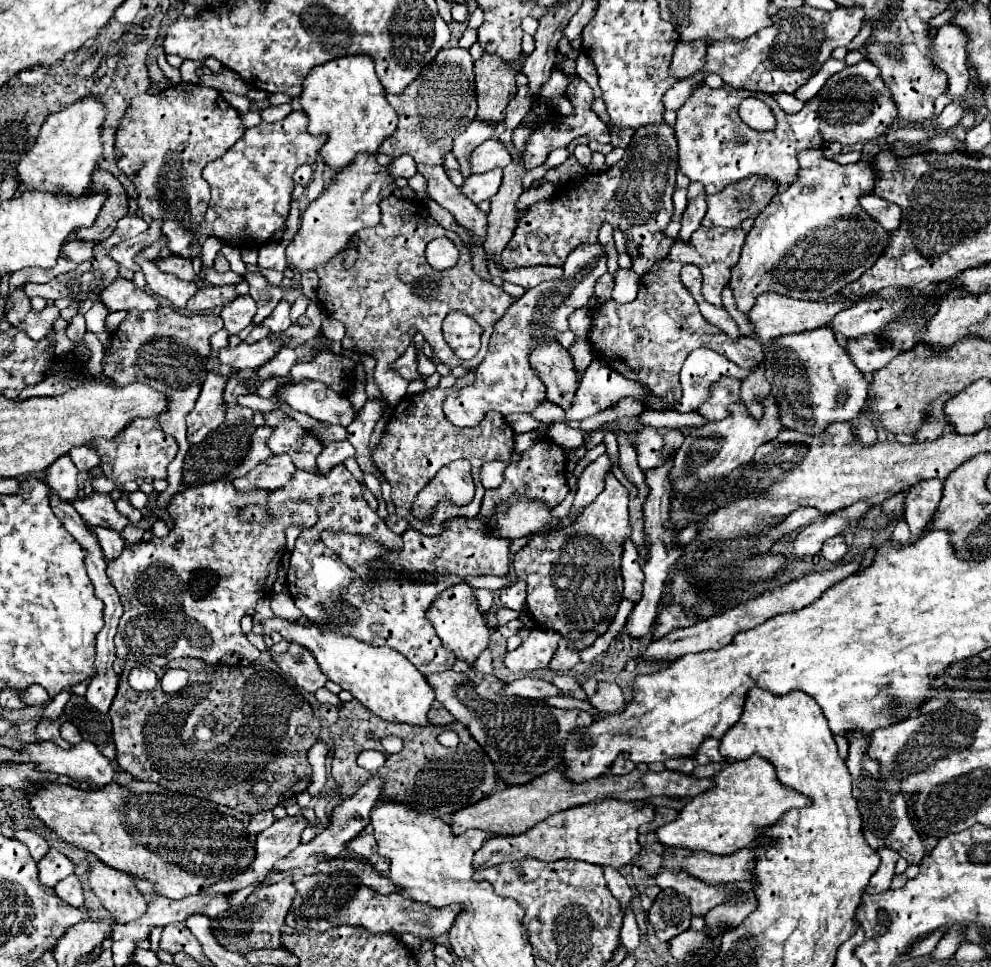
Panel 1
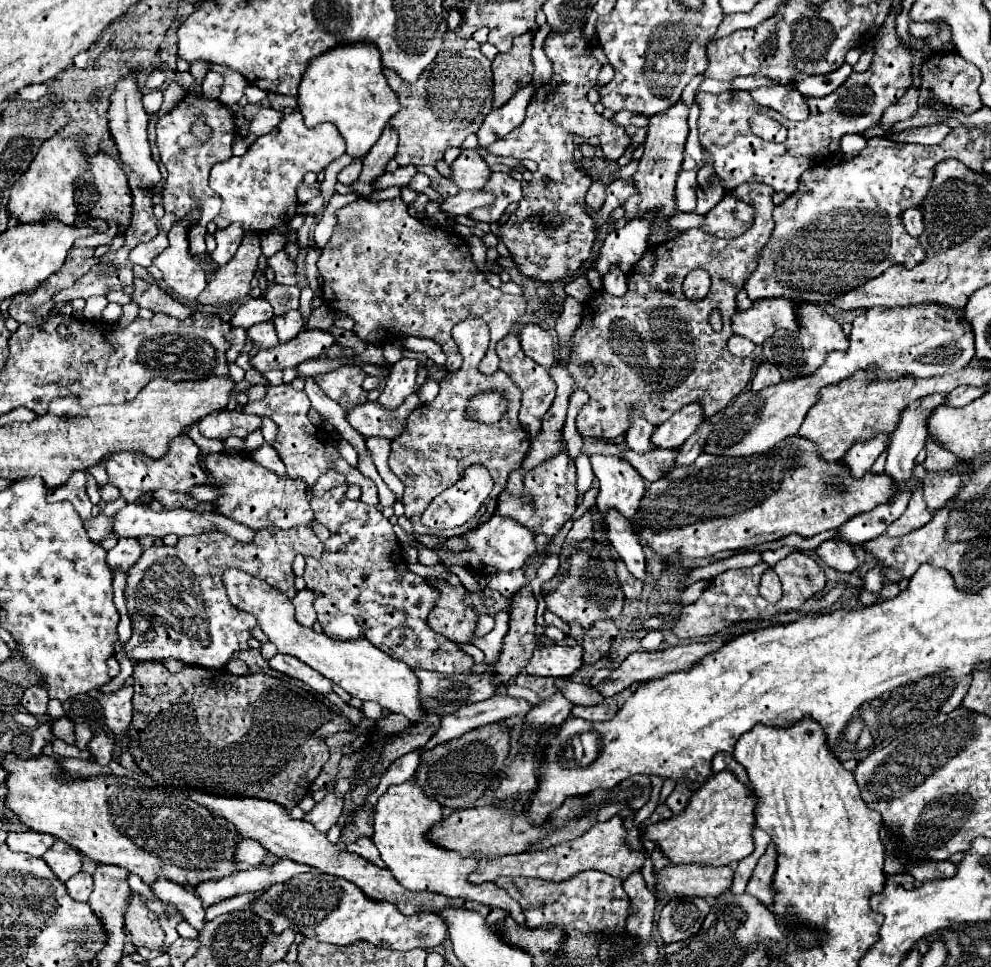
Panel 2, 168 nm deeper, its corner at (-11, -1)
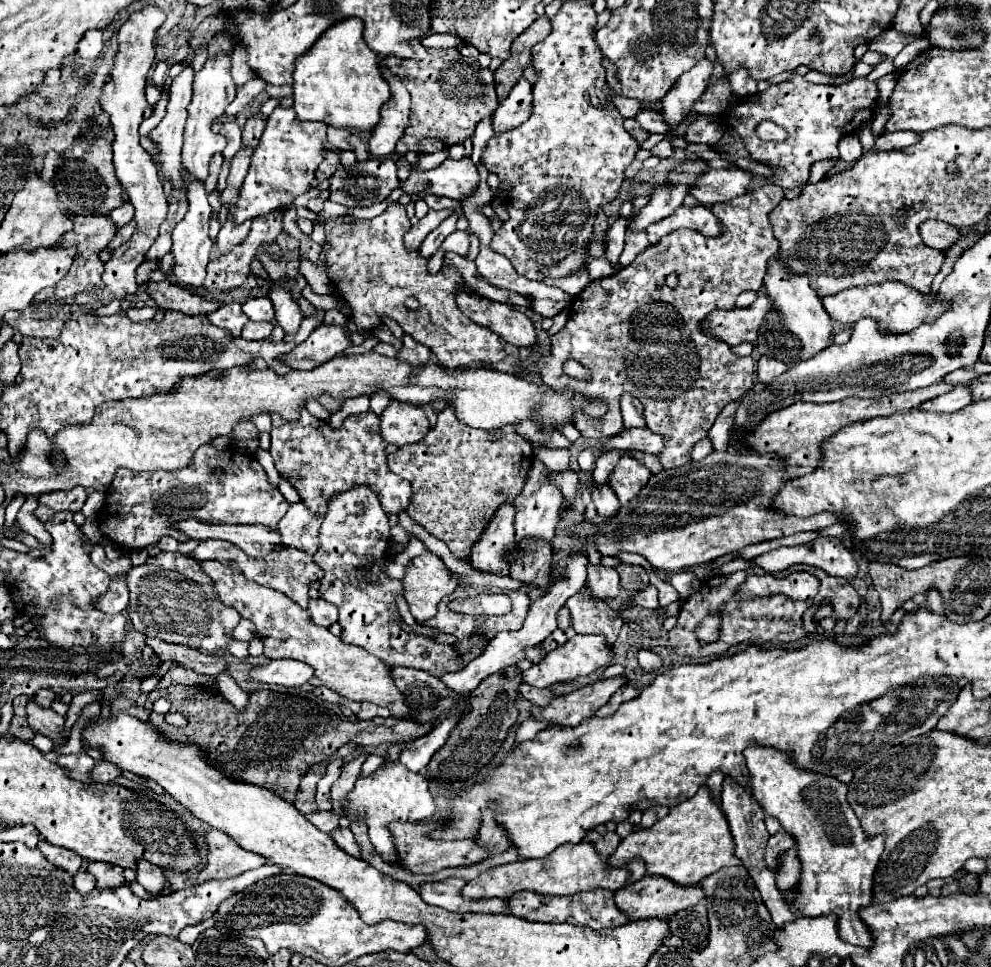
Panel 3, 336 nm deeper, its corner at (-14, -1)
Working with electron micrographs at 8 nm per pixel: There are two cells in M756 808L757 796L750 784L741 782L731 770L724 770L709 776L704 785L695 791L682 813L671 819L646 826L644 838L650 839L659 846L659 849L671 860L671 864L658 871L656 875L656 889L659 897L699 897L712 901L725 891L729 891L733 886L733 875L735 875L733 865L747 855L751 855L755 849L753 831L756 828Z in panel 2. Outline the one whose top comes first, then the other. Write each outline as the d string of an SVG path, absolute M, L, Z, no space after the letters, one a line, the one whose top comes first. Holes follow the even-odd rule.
M731 770L720 771L709 776L704 785L695 791L682 813L671 819L651 824L644 828L644 838L650 839L669 857L671 864L700 863L703 866L733 866L751 855L755 849L753 831L756 828L755 809L757 796L750 784L741 782Z
M700 863L669 864L658 871L656 889L659 897L683 896L714 900L733 886L734 867L703 866Z

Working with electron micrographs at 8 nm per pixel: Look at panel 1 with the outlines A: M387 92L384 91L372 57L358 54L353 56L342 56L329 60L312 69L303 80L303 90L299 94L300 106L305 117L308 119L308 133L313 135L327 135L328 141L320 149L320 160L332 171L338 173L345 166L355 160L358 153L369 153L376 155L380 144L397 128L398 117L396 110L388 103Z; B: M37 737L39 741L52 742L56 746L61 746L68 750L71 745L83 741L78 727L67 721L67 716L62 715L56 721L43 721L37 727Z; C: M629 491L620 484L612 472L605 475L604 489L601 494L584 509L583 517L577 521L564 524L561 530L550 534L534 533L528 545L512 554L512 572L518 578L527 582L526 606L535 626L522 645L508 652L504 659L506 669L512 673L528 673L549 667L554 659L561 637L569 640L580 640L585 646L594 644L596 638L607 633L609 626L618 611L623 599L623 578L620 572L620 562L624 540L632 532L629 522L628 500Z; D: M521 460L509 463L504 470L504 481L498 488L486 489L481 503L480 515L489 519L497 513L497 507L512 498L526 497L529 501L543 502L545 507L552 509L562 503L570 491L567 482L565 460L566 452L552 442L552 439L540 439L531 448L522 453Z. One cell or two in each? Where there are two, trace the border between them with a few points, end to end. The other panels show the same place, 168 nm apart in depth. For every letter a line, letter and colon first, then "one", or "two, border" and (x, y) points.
A: one
B: two, border (66, 721), (59, 726), (59, 734), (71, 744)
C: two, border (535, 626), (555, 629), (561, 636)
D: one

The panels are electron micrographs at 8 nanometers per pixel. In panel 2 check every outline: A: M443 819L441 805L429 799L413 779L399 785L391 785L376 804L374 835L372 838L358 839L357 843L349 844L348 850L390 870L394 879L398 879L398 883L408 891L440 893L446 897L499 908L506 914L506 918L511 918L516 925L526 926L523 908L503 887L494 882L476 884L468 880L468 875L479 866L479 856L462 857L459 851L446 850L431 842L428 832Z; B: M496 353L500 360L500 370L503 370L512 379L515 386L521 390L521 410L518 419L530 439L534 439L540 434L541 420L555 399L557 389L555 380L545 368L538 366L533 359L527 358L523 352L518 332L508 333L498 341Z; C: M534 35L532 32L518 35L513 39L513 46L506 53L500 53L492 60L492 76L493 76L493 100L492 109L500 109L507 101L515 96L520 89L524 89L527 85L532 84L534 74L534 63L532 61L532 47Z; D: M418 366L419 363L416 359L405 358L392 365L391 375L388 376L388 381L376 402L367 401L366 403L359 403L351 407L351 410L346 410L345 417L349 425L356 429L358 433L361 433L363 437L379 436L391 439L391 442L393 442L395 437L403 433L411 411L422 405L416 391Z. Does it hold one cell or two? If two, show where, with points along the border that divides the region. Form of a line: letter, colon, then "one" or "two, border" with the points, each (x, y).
A: two, border (372, 837), (380, 858), (386, 867)
B: one
C: one
D: two, border (416, 391), (411, 392), (393, 410), (382, 408), (376, 401)

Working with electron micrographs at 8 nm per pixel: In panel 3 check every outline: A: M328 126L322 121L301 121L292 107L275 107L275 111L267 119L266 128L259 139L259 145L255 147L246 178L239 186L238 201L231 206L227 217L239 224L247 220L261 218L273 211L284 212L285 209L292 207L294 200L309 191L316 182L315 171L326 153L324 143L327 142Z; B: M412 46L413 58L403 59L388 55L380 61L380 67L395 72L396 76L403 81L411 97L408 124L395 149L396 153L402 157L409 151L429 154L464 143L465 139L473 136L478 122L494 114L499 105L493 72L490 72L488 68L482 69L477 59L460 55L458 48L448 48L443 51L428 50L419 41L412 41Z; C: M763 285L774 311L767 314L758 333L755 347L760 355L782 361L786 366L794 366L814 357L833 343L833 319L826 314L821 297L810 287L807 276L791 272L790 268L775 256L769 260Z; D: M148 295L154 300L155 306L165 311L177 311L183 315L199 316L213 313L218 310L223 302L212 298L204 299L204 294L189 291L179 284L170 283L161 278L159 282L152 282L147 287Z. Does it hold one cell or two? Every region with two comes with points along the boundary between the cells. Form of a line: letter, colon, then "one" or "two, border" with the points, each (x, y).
A: one
B: one
C: one
D: one

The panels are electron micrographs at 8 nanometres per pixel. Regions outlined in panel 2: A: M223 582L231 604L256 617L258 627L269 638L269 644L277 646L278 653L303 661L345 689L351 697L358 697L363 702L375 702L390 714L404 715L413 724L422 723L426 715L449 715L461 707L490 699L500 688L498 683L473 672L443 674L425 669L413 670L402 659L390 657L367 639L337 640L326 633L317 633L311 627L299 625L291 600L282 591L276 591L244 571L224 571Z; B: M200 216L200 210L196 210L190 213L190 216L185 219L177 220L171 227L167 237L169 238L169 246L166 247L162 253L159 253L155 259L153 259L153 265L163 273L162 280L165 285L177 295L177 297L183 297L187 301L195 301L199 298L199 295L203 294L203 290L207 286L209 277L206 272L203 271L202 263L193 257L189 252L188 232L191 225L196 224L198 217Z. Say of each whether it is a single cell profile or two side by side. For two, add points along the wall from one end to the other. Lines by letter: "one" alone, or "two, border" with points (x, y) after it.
A: two, border (414, 670), (419, 681), (418, 699), (421, 708), (427, 714)
B: one

